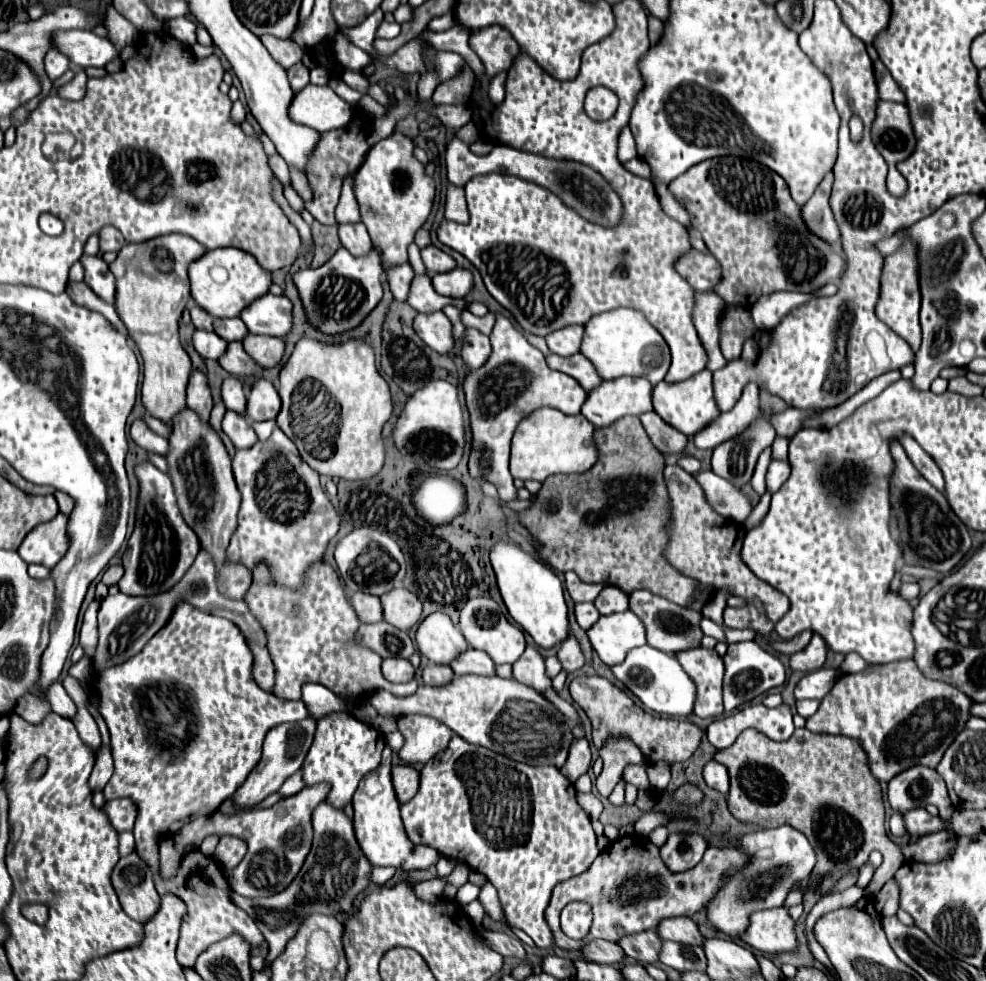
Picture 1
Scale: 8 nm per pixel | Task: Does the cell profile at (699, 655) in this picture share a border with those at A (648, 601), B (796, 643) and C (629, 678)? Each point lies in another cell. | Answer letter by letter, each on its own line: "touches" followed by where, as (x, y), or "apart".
A: touches (687, 648)
B: apart
C: touches (689, 678)

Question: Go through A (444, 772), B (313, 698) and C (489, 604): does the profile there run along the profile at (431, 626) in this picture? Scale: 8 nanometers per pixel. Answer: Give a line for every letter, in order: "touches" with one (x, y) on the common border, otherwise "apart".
A: apart
B: apart
C: touches (463, 635)

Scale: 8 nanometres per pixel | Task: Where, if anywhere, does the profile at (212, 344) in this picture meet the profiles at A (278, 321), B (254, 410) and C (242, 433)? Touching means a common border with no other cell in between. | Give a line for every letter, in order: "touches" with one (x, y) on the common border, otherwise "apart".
A: apart
B: apart
C: apart

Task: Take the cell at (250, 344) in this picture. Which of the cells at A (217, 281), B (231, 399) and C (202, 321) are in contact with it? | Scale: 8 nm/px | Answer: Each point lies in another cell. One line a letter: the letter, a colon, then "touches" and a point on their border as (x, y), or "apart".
A: apart
B: apart
C: apart

